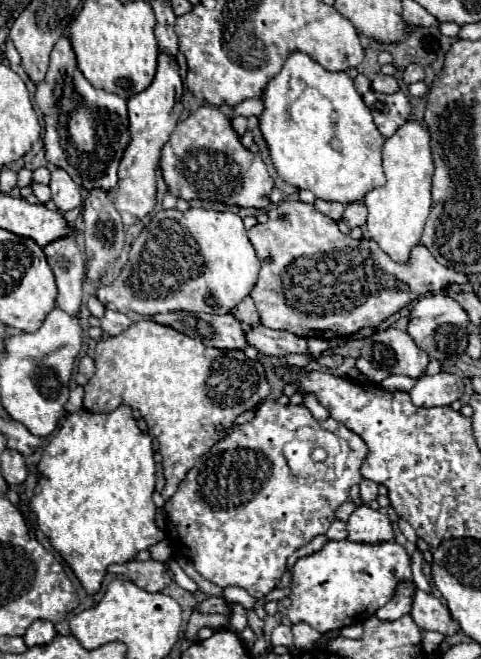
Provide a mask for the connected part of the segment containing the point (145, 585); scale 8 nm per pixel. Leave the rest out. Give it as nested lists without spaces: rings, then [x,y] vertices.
[[[154,559],[148,561],[130,561],[124,565],[112,565],[110,573],[118,573],[118,575],[126,575],[128,579],[132,579],[138,587],[156,593],[162,591],[170,585],[172,577],[170,577],[170,569],[164,563],[158,563]]]

